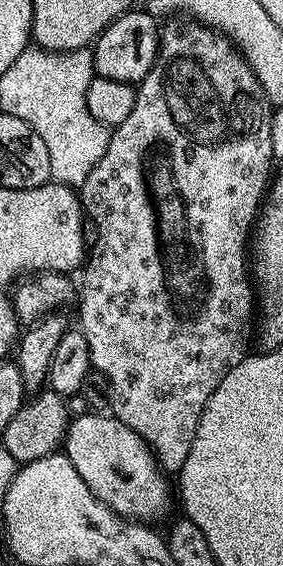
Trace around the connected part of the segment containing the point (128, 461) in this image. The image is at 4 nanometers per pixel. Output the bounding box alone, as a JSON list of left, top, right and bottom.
[63,412,170,523]

